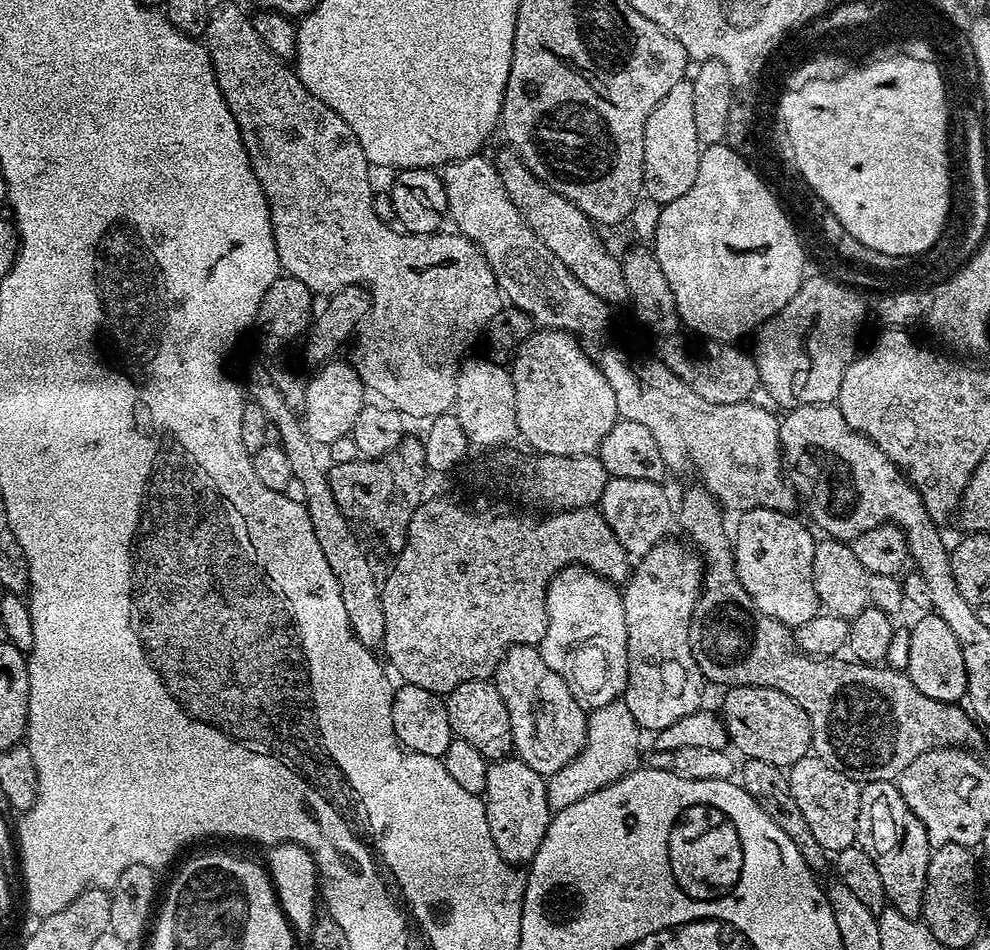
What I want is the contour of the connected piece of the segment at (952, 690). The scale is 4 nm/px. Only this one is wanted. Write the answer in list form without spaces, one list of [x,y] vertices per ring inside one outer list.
[[[927,614],[910,628],[910,662],[906,675],[926,694],[926,698],[938,698],[938,702],[954,704],[968,695],[968,675],[966,662],[962,662],[962,650],[958,638],[954,638],[950,626],[935,614]]]

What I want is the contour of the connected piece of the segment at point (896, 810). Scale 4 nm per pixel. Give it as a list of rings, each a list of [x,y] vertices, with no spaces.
[[[874,780],[863,785],[860,794],[861,805],[872,804],[872,821],[868,824],[868,836],[872,839],[870,851],[878,875],[882,878],[887,903],[913,918],[919,917],[924,910],[924,891],[926,890],[926,870],[930,845],[928,835],[918,822],[914,810],[906,806],[899,787],[886,780]]]

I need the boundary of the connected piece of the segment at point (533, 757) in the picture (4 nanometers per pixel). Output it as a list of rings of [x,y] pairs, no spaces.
[[[516,644],[508,648],[496,667],[494,683],[510,714],[515,755],[526,762],[530,770],[547,778],[562,770],[562,766],[569,764],[583,750],[588,737],[585,709],[574,702],[574,694],[566,682],[546,666],[539,647]]]

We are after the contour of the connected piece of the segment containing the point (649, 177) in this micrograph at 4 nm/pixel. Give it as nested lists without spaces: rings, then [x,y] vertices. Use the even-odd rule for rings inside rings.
[[[680,80],[654,106],[654,114],[646,118],[646,138],[644,139],[644,192],[647,199],[657,200],[660,205],[682,198],[698,174],[698,162],[702,145],[698,129],[694,126],[694,86],[691,80]]]

